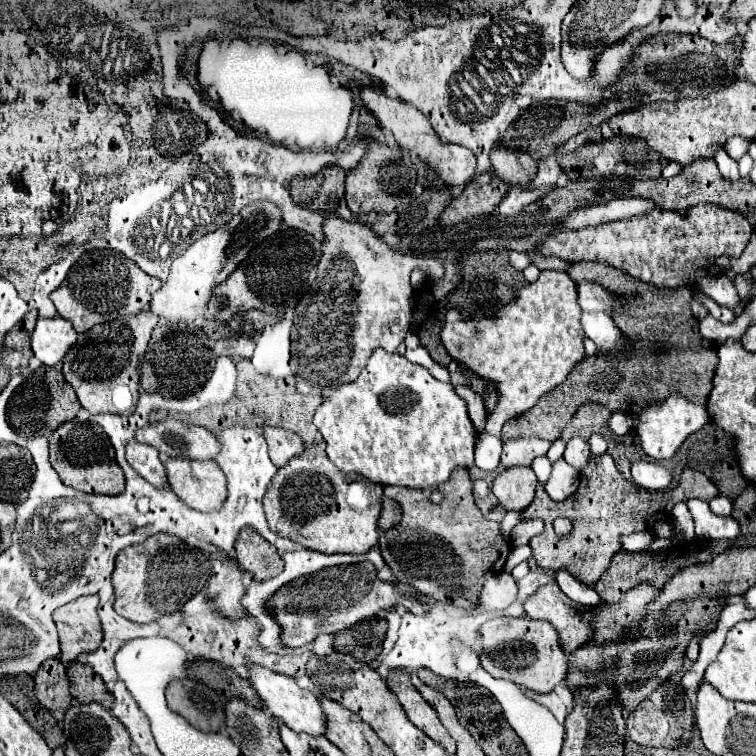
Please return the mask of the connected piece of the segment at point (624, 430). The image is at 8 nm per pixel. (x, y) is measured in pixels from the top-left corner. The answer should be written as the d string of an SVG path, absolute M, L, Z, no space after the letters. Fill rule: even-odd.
M613 413L611 419L607 421L607 427L613 437L623 437L631 431L631 417L625 413Z

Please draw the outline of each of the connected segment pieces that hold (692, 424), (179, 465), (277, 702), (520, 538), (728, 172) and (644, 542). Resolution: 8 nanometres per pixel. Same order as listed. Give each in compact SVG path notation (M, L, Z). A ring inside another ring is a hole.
M671 393L665 401L659 401L633 417L633 429L641 441L643 451L653 459L671 459L681 443L695 431L699 431L709 421L709 413L705 407L691 403L679 393Z
M169 459L165 471L169 489L191 509L209 513L219 509L227 497L225 477L215 461Z
M251 665L251 669L247 669L251 673L251 685L257 689L259 697L263 699L265 707L271 711L273 717L277 717L279 721L283 721L283 725L287 725L289 729L297 731L297 733L307 733L311 737L323 737L325 735L325 713L323 707L319 703L319 697L297 685L295 679L287 677L287 675L279 675L275 671L269 671L265 667L257 667Z
M533 519L533 521L523 521L519 523L515 529L513 529L513 535L511 535L511 541L513 545L527 545L529 539L537 533L543 531L543 521L541 519Z
M719 149L719 153L715 153L715 161L717 161L719 173L726 179L737 181L741 178L739 169L737 169L737 161L733 161L723 149Z
M647 531L645 533L631 533L631 535L623 535L621 537L621 547L625 551L645 551L651 543L653 543L653 535L649 535Z

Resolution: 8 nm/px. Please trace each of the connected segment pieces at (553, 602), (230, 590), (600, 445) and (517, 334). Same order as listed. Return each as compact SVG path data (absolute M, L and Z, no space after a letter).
M553 581L549 585L539 587L523 605L525 615L531 619L541 619L541 621L549 621L559 635L559 645L565 653L573 653L575 649L583 647L587 643L587 637L591 637L591 613L595 613L595 609L587 609L585 605L575 605L575 601L571 601L565 593L561 593L559 585Z
M213 555L207 557L213 565L213 577L209 581L209 595L213 597L213 603L233 619L243 617L245 613L239 605L239 599L243 597L243 571L237 567L235 559L219 561Z
M599 433L591 435L589 443L591 443L591 453L593 455L603 455L607 451L607 445L609 445L609 441L603 439L603 435L599 435Z
M541 271L535 283L521 287L495 315L467 313L463 309L447 311L441 327L447 355L497 385L499 401L495 411L487 415L487 433L499 437L501 427L509 419L529 411L545 393L563 383L575 363L583 359L583 329L579 319L577 285L563 271Z

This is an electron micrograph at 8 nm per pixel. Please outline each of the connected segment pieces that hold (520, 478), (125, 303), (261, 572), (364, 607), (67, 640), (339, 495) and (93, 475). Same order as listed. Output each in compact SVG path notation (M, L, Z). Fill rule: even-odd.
M509 467L495 477L491 491L505 511L523 511L531 505L535 487L537 477L531 467Z
M97 249L83 253L83 257L71 267L63 285L59 285L49 297L55 303L57 313L63 319L71 321L77 333L85 333L97 323L149 309L151 295L159 287L161 287L159 279L141 271L123 253L111 249ZM111 291L113 291L113 299L111 299Z
M251 527L239 531L235 559L239 561L239 567L249 571L255 579L267 579L283 571L283 559L277 555L277 549Z
M361 565L359 569L351 567L329 567L311 575L303 575L293 579L291 583L277 589L267 599L267 611L275 617L281 627L281 643L283 647L295 649L311 643L321 633L337 633L349 629L351 625L377 615L377 611L389 611L393 607L405 607L415 615L425 615L425 597L415 591L415 587L393 585L377 579L377 569L367 569Z
M85 595L53 613L53 621L59 629L61 659L65 663L73 663L79 655L99 649L103 641L103 629L97 617L97 605L97 595Z
M325 441L305 449L299 457L293 457L285 467L281 467L271 479L267 493L263 497L265 515L269 527L305 549L319 553L367 553L379 539L377 519L379 501L383 487L373 483L373 493L367 507L351 507L345 499L347 485L359 481L357 475L339 473L339 469L329 461L325 453Z
M67 421L61 425L49 441L51 447L51 465L59 473L61 481L73 489L83 493L99 493L99 495L119 495L125 489L123 469L115 461L115 451L109 437L103 433L99 425Z

